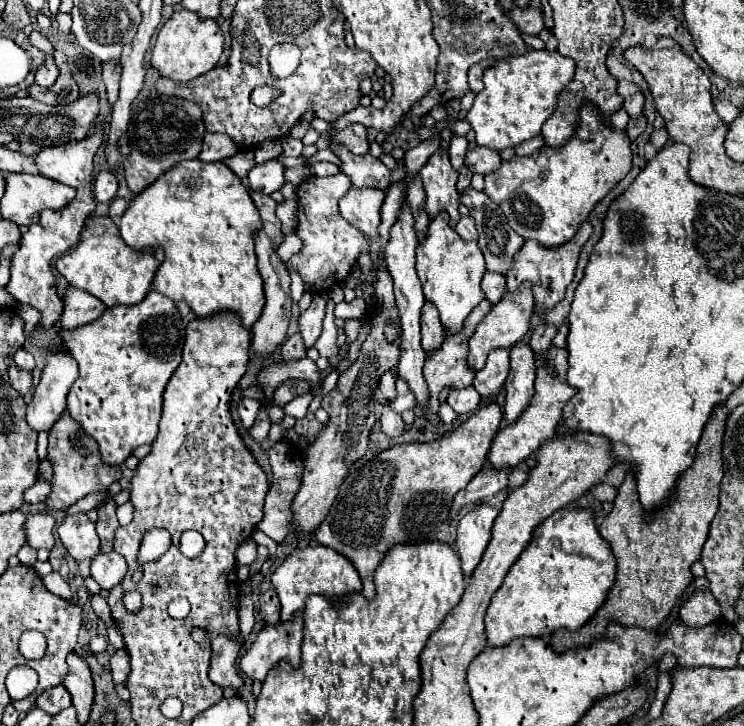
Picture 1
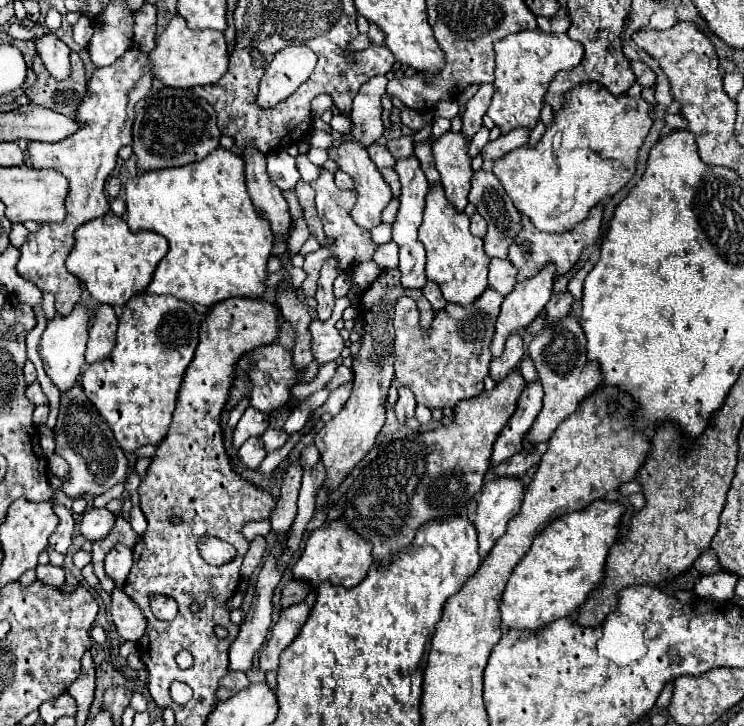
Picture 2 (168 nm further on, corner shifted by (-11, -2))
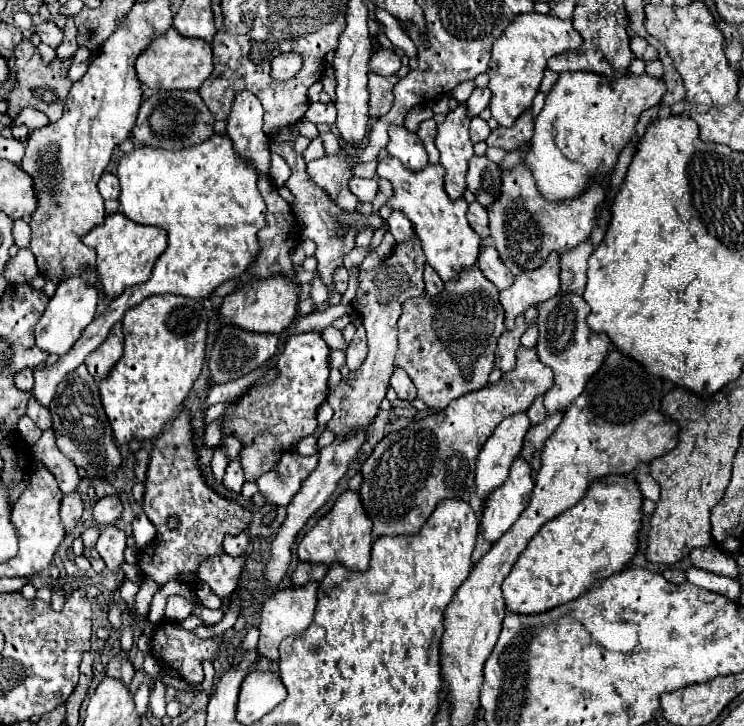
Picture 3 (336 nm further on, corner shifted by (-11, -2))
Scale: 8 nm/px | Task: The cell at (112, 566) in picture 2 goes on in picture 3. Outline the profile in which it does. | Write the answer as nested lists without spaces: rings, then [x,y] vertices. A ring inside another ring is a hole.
[[[104,526],[102,534],[96,542],[96,550],[102,556],[102,560],[106,562],[106,568],[112,572],[120,570],[120,564],[124,562],[124,550],[126,550],[126,534],[112,526]]]

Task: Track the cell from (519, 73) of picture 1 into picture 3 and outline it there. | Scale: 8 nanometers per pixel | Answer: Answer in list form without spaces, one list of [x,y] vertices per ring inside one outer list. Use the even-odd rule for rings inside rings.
[[[526,12],[516,16],[492,46],[492,58],[488,66],[488,76],[490,76],[488,88],[492,90],[492,100],[490,100],[492,118],[500,126],[512,126],[514,120],[526,108],[532,106],[548,58],[566,50],[574,50],[580,44],[582,38],[574,30],[572,20],[562,20],[558,16],[538,14],[538,12]]]

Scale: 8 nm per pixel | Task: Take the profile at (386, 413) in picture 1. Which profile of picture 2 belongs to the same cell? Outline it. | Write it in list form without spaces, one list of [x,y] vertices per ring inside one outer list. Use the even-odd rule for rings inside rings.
[[[398,386],[398,402],[396,402],[396,418],[400,424],[404,424],[408,418],[414,416],[414,408],[416,408],[416,400],[414,400],[414,394],[404,388],[404,386]]]

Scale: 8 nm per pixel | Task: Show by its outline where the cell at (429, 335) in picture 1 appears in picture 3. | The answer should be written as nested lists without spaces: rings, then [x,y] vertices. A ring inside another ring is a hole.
[[[430,264],[424,266],[424,282],[426,282],[426,292],[430,296],[436,296],[444,290],[444,282],[440,280],[440,276],[436,276],[436,270],[432,270]]]

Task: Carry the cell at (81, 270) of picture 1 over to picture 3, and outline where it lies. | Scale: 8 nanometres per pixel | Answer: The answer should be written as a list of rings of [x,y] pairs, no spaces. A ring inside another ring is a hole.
[[[122,212],[108,214],[104,222],[92,228],[84,238],[86,246],[96,248],[96,270],[102,282],[102,290],[108,298],[122,294],[128,286],[144,284],[152,276],[154,262],[166,250],[166,232],[158,226],[142,226],[128,220]]]

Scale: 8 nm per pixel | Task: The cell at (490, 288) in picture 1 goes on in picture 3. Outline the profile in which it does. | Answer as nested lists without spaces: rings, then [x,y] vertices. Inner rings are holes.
[[[492,244],[482,246],[482,252],[478,256],[478,266],[484,272],[484,276],[496,284],[498,290],[508,288],[514,282],[512,272],[504,266],[504,262],[500,260],[500,256]]]

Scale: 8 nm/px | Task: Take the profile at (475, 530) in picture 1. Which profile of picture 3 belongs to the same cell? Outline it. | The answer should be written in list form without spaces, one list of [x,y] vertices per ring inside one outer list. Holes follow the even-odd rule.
[[[520,456],[510,466],[508,480],[492,492],[480,516],[480,532],[490,544],[496,542],[524,512],[534,488],[532,468]]]

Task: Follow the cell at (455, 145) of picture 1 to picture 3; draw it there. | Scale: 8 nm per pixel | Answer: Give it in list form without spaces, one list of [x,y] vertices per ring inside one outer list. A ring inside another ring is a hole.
[[[474,116],[474,118],[472,118],[472,124],[470,124],[470,138],[472,138],[472,142],[476,144],[476,142],[480,142],[480,140],[486,140],[488,134],[490,134],[488,124],[486,124],[480,116]]]

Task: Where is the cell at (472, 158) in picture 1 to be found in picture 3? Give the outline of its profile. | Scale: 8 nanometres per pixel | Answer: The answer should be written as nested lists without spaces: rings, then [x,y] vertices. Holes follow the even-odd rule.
[[[532,110],[524,112],[524,116],[520,116],[516,120],[516,124],[512,124],[510,128],[496,128],[494,132],[490,132],[488,136],[488,146],[496,146],[496,148],[504,148],[504,150],[516,150],[518,146],[522,146],[524,142],[530,142],[534,134],[534,124],[532,124]]]

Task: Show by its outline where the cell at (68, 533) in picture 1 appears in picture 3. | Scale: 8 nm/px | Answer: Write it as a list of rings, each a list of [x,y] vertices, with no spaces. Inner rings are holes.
[[[116,494],[104,496],[104,498],[96,500],[96,504],[94,504],[94,520],[98,526],[114,524],[122,516],[122,510],[124,510],[122,502]]]

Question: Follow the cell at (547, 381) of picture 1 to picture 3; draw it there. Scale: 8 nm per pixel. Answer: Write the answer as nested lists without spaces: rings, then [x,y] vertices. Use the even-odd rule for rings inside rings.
[[[558,292],[550,300],[544,300],[544,304],[536,304],[536,308],[540,328],[536,350],[542,364],[550,366],[554,372],[554,386],[544,394],[546,412],[552,414],[556,410],[566,410],[568,404],[582,394],[586,382],[604,362],[604,356],[610,348],[610,340],[602,332],[592,332],[588,328],[586,318],[590,314],[590,308],[580,294]]]

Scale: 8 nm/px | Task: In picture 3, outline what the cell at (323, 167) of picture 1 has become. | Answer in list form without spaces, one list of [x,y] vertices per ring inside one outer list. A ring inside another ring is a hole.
[[[354,176],[350,180],[350,190],[358,198],[358,202],[364,204],[364,202],[372,202],[376,198],[378,184],[376,184],[376,180],[364,180],[364,178],[356,178]]]

